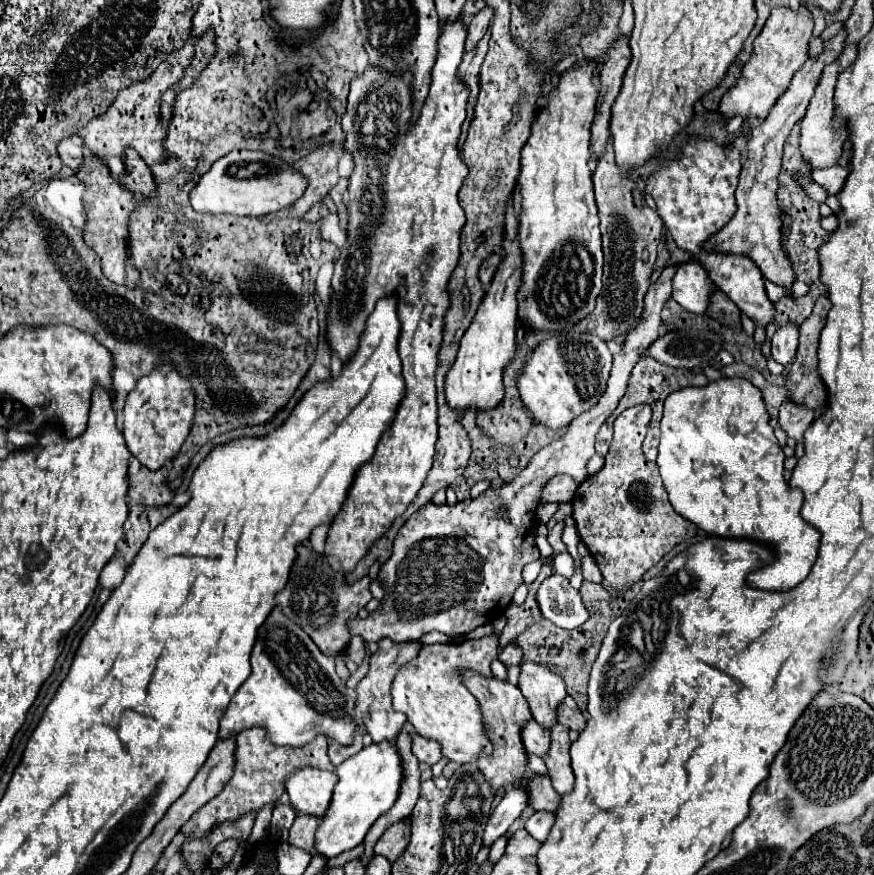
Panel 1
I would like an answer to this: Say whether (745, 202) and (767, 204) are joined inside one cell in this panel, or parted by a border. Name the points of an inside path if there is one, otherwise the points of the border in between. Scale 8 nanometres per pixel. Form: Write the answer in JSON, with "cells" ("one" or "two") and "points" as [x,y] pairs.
{"cells":"one","points":[[756,198]]}

